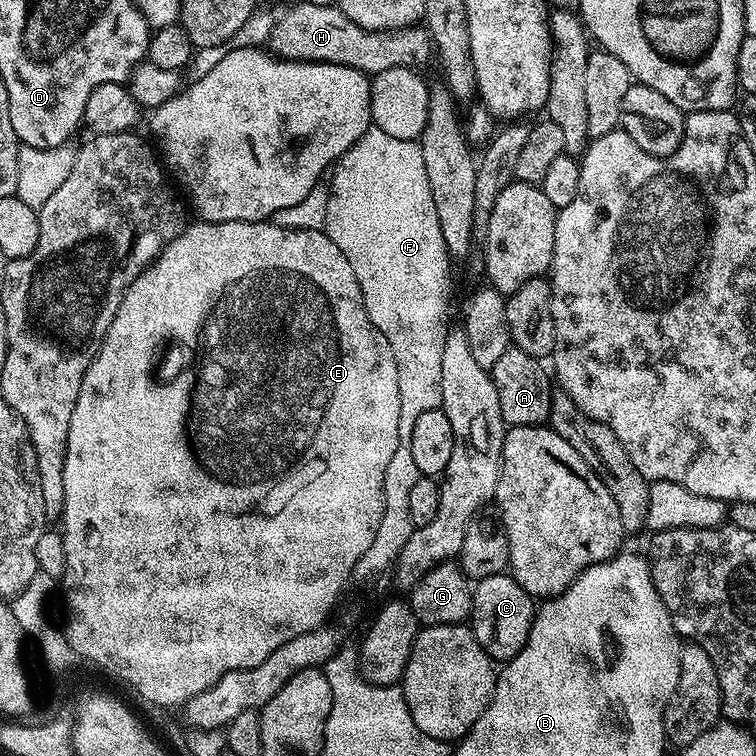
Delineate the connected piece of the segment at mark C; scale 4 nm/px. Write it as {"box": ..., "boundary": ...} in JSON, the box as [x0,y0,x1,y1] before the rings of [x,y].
{"box":[470,572,537,662],"boundary":[[[499,572],[475,581],[470,627],[482,650],[486,650],[492,661],[507,662],[514,659],[526,646],[526,638],[530,634],[537,611],[533,596],[510,574]]]}

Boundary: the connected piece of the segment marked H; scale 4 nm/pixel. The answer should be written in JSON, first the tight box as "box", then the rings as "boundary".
{"box":[270,4,434,74],"boundary":[[[296,4],[273,26],[270,48],[275,55],[290,60],[350,66],[359,72],[375,74],[390,67],[421,66],[434,56],[432,38],[423,26],[375,32],[358,26],[338,6]]]}

